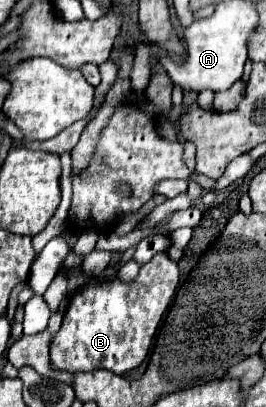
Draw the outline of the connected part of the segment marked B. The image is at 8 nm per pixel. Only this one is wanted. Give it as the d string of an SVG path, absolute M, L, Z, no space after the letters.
M157 253L145 263L135 283L93 279L69 297L63 325L51 341L51 365L71 373L107 369L117 375L139 367L151 349L155 331L172 304L178 286L179 267L167 253Z

